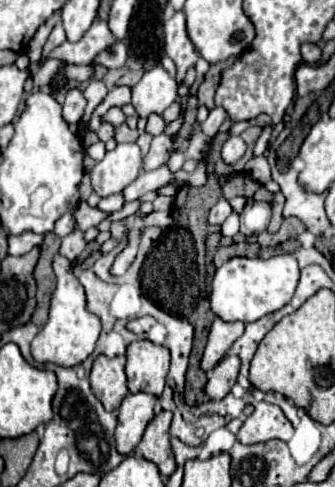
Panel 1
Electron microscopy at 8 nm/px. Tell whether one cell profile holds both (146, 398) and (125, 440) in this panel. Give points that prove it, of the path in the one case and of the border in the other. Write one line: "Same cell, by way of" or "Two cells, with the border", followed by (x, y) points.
Same cell, by way of (133, 423), (123, 436)

